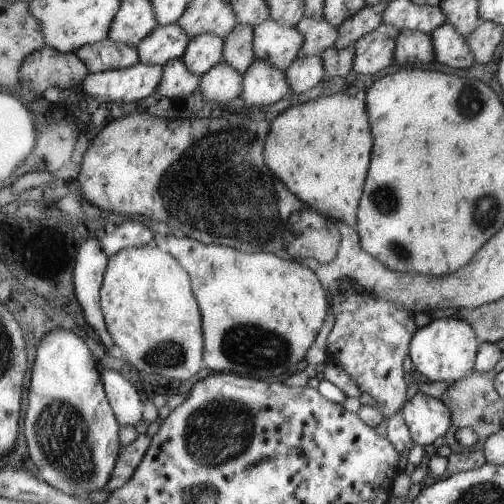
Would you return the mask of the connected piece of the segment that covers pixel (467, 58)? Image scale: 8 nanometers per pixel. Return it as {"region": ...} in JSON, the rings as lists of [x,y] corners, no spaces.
{"region":[[[444,23],[432,31],[430,38],[433,40],[436,60],[452,68],[468,69],[476,62],[476,57],[468,48],[466,37],[456,32],[454,26]]]}

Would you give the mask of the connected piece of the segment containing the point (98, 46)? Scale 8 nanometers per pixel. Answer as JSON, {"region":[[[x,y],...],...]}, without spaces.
{"region":[[[108,38],[80,47],[74,54],[86,64],[90,73],[130,68],[138,62],[134,46],[112,42]]]}

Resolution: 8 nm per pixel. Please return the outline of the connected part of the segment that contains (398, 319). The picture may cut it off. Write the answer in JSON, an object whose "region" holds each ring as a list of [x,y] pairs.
{"region":[[[348,289],[341,291],[334,298],[334,326],[327,338],[327,358],[338,362],[342,370],[346,370],[356,381],[361,394],[370,395],[376,402],[376,410],[382,414],[382,420],[394,412],[401,412],[406,401],[406,372],[404,371],[404,358],[409,354],[409,344],[414,334],[419,330],[414,322],[415,314],[406,308],[398,308],[394,302],[376,300],[374,296],[366,296]]]}

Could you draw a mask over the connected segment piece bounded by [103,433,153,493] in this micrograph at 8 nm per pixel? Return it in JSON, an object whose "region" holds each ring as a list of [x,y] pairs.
{"region":[[[144,433],[138,435],[132,443],[122,446],[121,455],[118,456],[117,463],[114,464],[114,470],[110,474],[110,480],[103,488],[104,490],[108,493],[116,491],[117,488],[128,483],[132,476],[135,476],[136,468],[142,462],[146,451],[149,450],[152,440],[153,437]]]}

